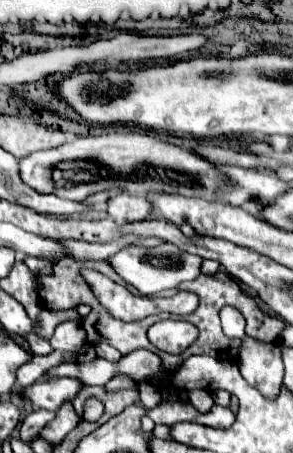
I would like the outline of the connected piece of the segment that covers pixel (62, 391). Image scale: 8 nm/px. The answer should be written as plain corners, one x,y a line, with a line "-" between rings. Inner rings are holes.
61,377
61,379
51,379
51,381
35,381
31,387
25,389
25,393
21,393
25,399
29,399
33,403
33,407
37,409
49,409
49,411
57,411
59,405
73,401
79,393
79,389
83,389
83,381
75,379
75,377

